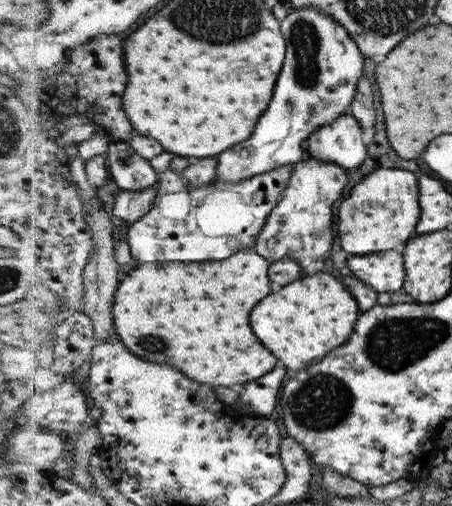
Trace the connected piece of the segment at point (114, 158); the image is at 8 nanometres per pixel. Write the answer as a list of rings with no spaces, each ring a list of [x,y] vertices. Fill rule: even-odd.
[[[126,141],[111,143],[107,161],[111,178],[123,191],[146,190],[159,182],[154,166]]]

